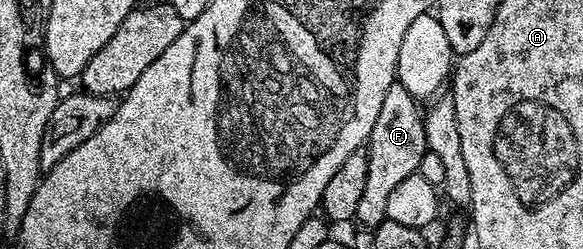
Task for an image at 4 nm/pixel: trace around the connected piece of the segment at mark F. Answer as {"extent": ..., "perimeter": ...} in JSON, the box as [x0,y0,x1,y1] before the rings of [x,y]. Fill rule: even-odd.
{"extent":[355,81,428,229],"perimeter":[[[399,81],[392,83],[390,89],[386,89],[378,121],[374,121],[374,129],[366,144],[366,185],[362,189],[362,198],[358,201],[355,222],[368,229],[379,226],[386,219],[386,201],[390,192],[399,183],[406,181],[406,177],[419,172],[422,157],[428,151],[421,104],[413,95],[406,93]]]}

